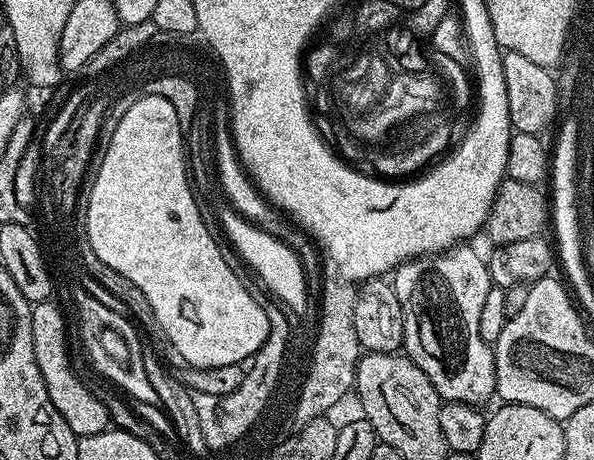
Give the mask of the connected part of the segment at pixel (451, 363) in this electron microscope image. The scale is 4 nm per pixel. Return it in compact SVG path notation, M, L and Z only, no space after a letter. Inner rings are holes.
M471 245L448 247L445 251L421 255L399 264L393 272L393 286L399 302L399 316L403 318L403 347L406 354L429 377L441 400L483 405L490 395L496 394L495 352L492 344L481 341L479 332L481 308L485 306L485 296L493 284L487 271L487 259L467 246Z

